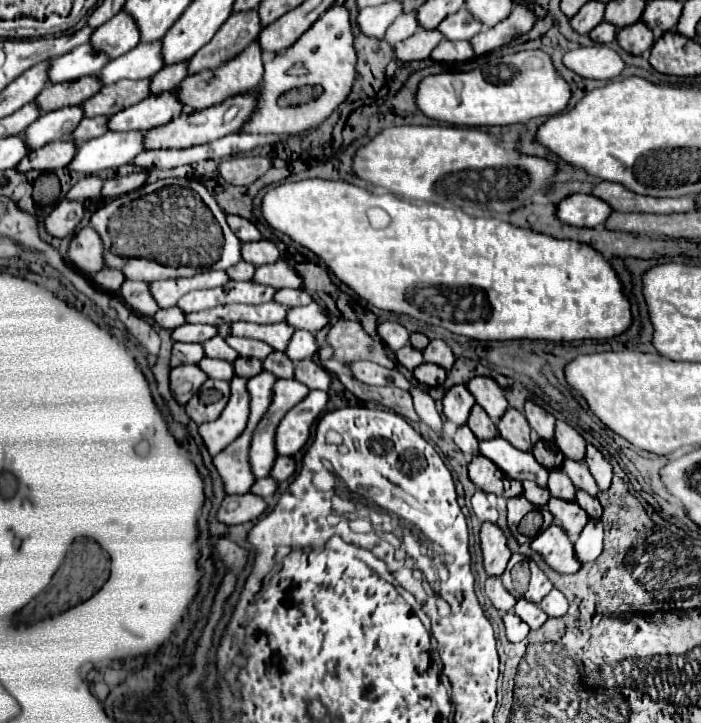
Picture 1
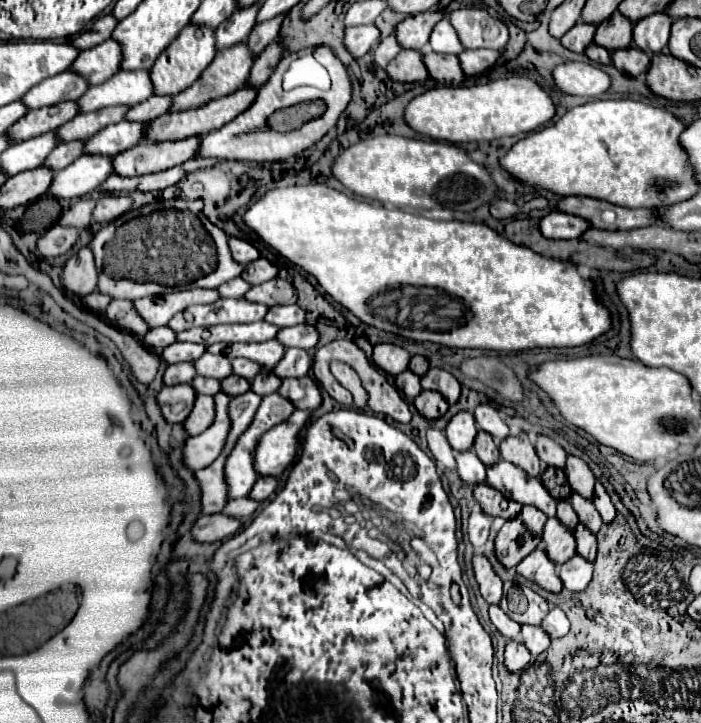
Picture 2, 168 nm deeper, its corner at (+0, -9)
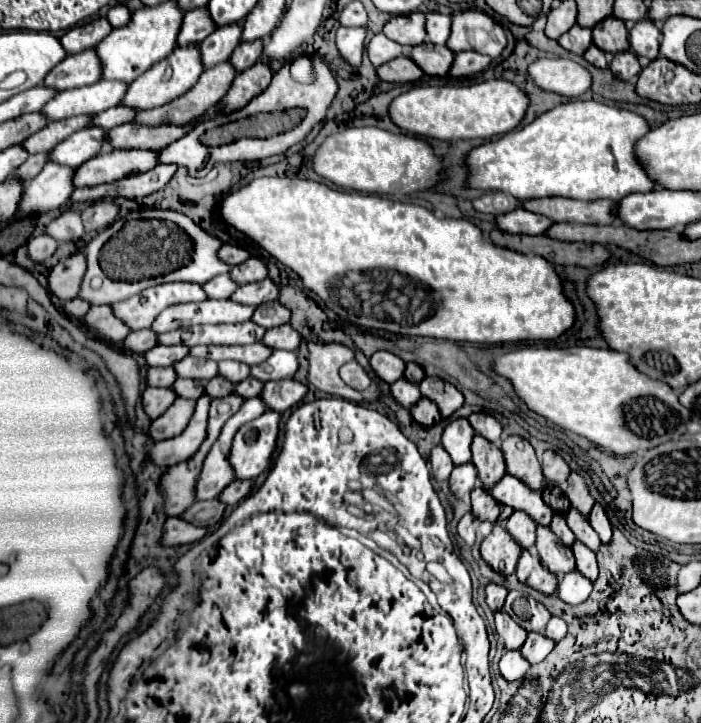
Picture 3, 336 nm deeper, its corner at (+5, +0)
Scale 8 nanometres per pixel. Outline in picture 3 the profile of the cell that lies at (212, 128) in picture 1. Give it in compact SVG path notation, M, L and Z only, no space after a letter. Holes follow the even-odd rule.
M111 150L79 166L73 174L73 186L99 186L117 182L129 174L141 174L157 164L157 152L151 150Z

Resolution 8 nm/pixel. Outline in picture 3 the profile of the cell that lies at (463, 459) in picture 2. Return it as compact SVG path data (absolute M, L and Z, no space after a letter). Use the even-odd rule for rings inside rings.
M473 464L453 468L449 488L455 498L467 498L475 486L477 486L477 472L473 470Z

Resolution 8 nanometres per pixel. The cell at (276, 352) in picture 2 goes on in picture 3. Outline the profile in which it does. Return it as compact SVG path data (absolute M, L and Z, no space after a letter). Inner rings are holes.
M253 342L253 346L211 346L207 358L215 362L235 360L247 366L255 366L265 362L269 356L271 356L271 350L263 342Z

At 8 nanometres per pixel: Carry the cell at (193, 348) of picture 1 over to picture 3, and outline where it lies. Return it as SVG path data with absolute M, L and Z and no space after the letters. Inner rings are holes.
M149 368L147 370L147 386L155 388L169 388L173 386L177 374L173 374L173 368Z

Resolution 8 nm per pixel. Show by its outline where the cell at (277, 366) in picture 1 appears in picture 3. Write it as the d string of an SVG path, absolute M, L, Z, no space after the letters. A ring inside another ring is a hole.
M245 378L243 382L239 382L239 384L235 386L233 394L237 394L237 396L241 396L241 398L247 400L247 398L259 396L261 390L263 390L263 384L261 384L261 382L255 382L255 378Z

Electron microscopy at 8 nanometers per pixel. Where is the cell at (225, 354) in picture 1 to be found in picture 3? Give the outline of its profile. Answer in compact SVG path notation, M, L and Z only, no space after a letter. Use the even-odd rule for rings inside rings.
M183 358L181 362L177 362L177 366L173 366L179 378L193 378L193 380L203 380L209 382L211 378L217 376L217 364L209 362L209 360L199 360L199 358Z

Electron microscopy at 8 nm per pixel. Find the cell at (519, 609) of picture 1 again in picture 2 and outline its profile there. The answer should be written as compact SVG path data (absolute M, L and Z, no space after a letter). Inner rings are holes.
M522 625L522 641L532 655L540 655L550 645L550 637L546 635L546 631L536 625Z

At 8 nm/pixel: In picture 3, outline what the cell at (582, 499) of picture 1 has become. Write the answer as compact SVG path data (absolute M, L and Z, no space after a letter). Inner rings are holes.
M575 542L573 544L573 554L575 554L575 560L577 560L577 570L585 578L589 578L591 582L595 582L597 576L599 576L595 554L591 550L585 550L585 546L581 546L581 542Z

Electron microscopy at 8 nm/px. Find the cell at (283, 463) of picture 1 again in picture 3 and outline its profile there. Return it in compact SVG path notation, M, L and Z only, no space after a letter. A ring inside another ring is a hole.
M233 480L229 486L225 486L225 490L219 494L219 500L225 506L235 506L239 504L251 490L251 480Z

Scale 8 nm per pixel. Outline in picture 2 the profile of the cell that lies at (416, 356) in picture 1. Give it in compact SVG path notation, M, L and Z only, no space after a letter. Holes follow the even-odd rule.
M406 369L406 371L402 371L402 373L396 375L396 387L398 387L406 397L410 397L410 399L414 399L414 397L418 395L418 391L422 389L422 387L420 387L420 377L414 375L410 369Z

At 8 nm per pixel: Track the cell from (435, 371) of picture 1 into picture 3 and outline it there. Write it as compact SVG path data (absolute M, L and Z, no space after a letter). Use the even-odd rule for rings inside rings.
M425 398L421 402L417 402L417 406L413 406L411 410L411 418L423 426L423 428L429 428L433 424L437 424L441 420L441 414L437 410L437 406L433 406L433 402L425 402Z

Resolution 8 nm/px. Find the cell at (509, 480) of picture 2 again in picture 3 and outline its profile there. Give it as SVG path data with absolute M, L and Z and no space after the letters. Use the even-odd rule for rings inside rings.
M507 474L501 482L497 482L497 486L493 486L491 496L501 504L511 506L513 510L529 514L539 526L551 524L553 512L549 510L549 506L545 506L541 492L527 490L527 486L521 480L515 480L511 474Z

